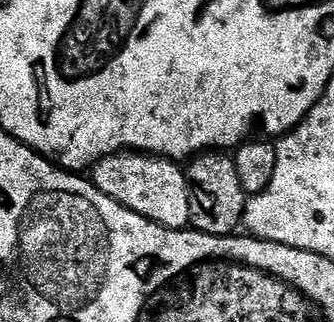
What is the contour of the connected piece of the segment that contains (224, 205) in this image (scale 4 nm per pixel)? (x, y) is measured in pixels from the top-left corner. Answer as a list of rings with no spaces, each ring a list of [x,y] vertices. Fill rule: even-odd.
[[[212,149],[194,156],[185,170],[189,185],[190,226],[206,235],[234,236],[238,232],[235,230],[240,230],[249,198],[245,189],[241,189],[234,158],[222,150]]]

